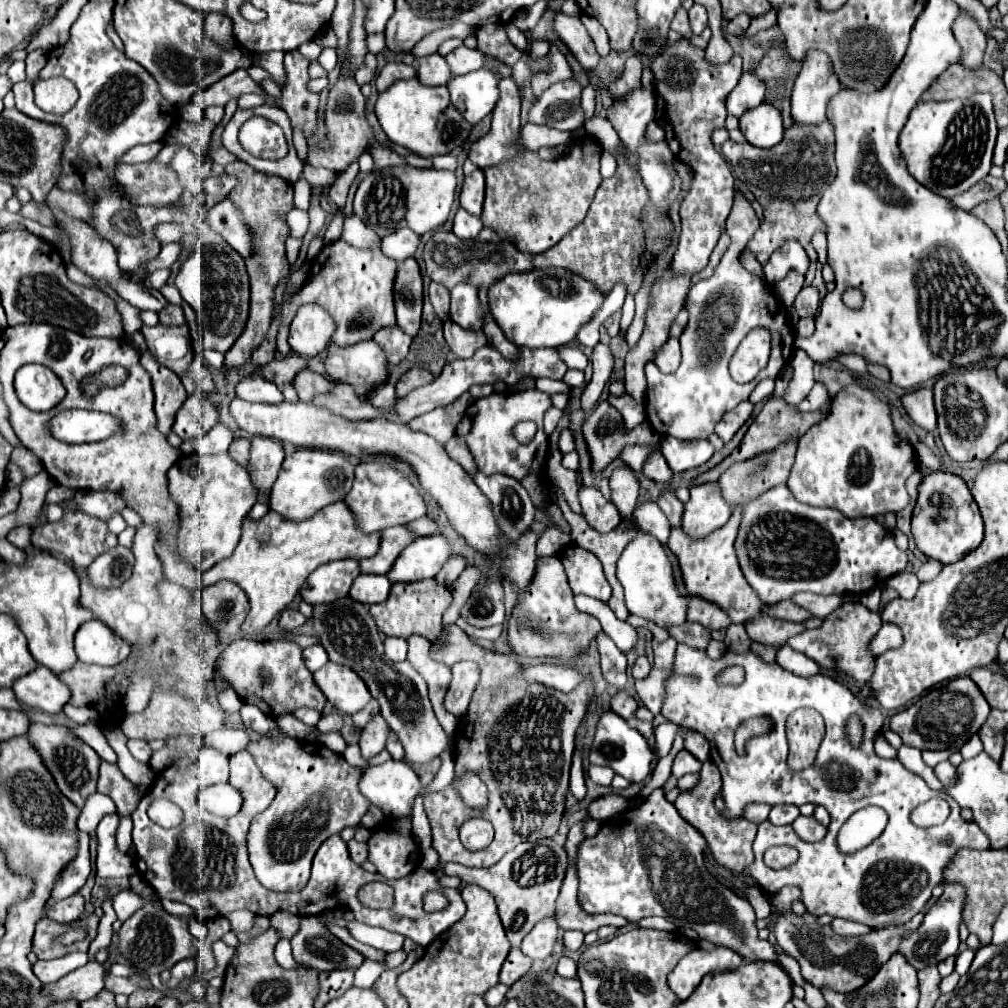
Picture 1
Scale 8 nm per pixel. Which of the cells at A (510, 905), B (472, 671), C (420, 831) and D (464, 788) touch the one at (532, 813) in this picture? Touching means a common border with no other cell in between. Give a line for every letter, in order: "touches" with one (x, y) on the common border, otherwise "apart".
A: touches (499, 859)
B: touches (476, 682)
C: touches (427, 818)
D: touches (460, 794)

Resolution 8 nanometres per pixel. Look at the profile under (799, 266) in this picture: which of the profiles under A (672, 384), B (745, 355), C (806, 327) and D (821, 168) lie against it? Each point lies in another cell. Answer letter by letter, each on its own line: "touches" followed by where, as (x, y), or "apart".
A: touches (766, 282)
B: apart
C: apart
D: touches (784, 244)

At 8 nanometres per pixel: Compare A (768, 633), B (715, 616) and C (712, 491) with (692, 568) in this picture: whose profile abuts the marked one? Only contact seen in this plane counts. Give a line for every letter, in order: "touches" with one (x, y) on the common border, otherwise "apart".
A: touches (752, 618)
B: touches (715, 604)
C: touches (709, 533)

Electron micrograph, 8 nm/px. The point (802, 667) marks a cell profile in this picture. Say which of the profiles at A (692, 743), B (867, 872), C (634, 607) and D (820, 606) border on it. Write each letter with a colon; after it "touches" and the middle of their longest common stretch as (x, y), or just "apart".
A: apart
B: touches (795, 673)
C: apart
D: apart

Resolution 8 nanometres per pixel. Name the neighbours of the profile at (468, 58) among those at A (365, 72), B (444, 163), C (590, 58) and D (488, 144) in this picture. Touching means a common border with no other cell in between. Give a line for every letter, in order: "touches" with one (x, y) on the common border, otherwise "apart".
A: apart
B: apart
C: apart
D: apart

